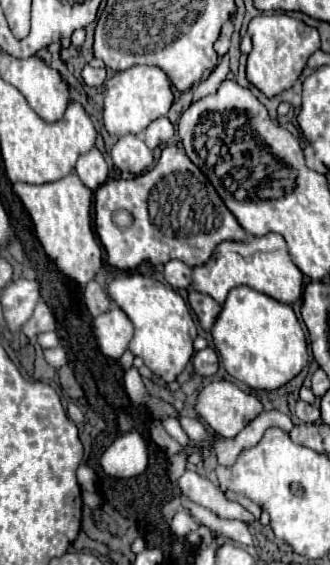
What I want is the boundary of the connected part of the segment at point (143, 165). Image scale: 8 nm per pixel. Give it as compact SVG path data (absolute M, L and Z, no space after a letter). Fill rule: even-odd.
M123 135L111 149L111 157L117 169L139 175L153 163L153 153L143 143L141 135Z

